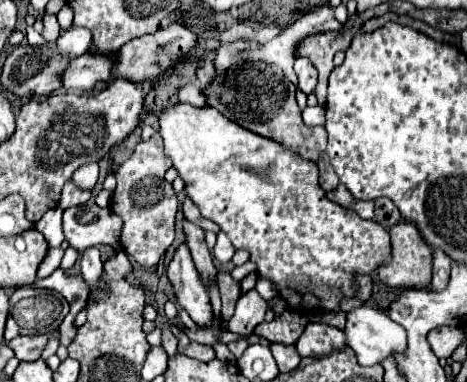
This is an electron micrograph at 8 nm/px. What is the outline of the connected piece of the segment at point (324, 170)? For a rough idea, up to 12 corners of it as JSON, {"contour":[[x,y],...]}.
{"contour":[[235,65],[207,105],[319,165],[339,185],[325,127],[307,127],[295,85],[275,65]]}

